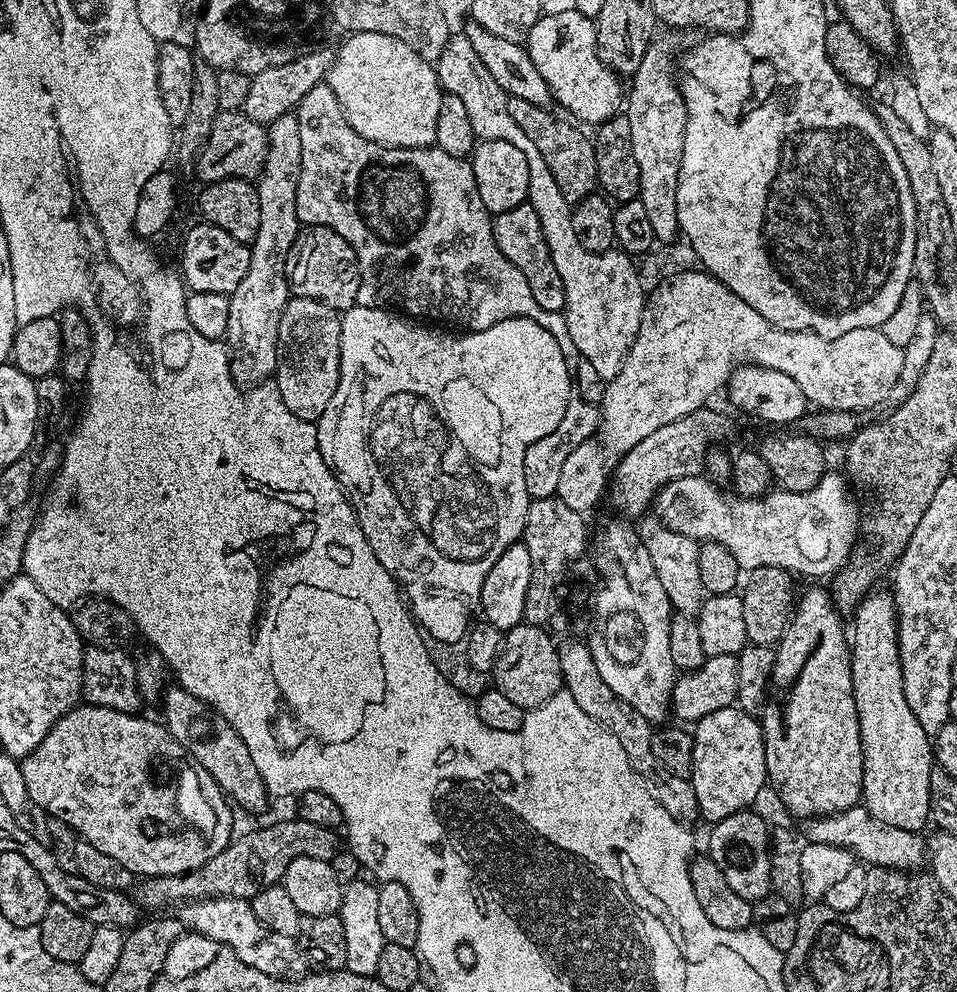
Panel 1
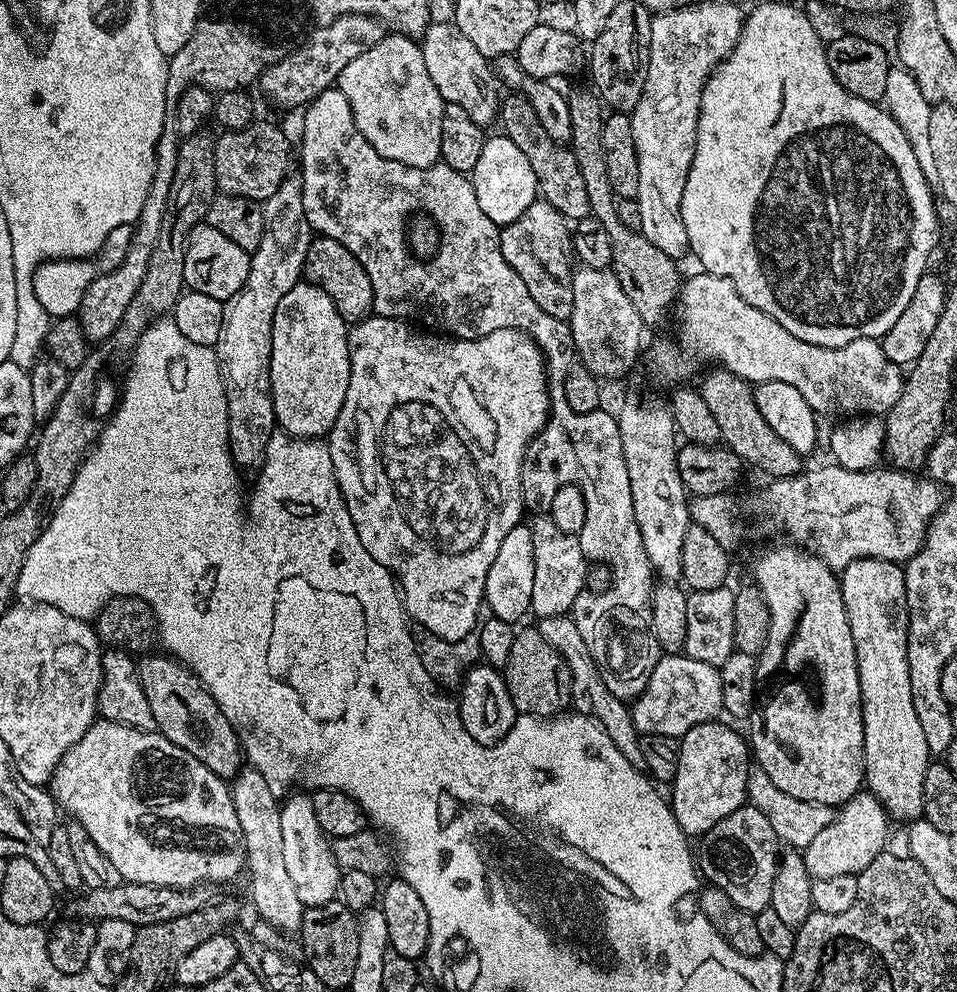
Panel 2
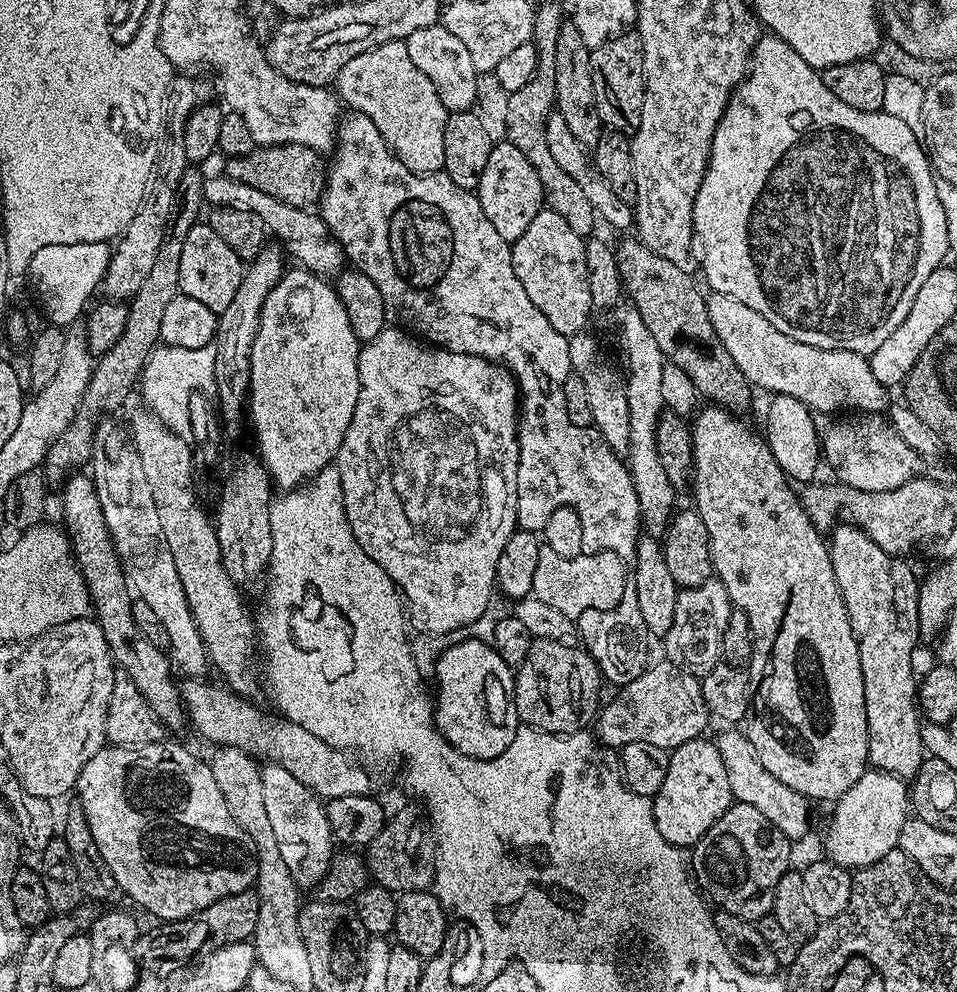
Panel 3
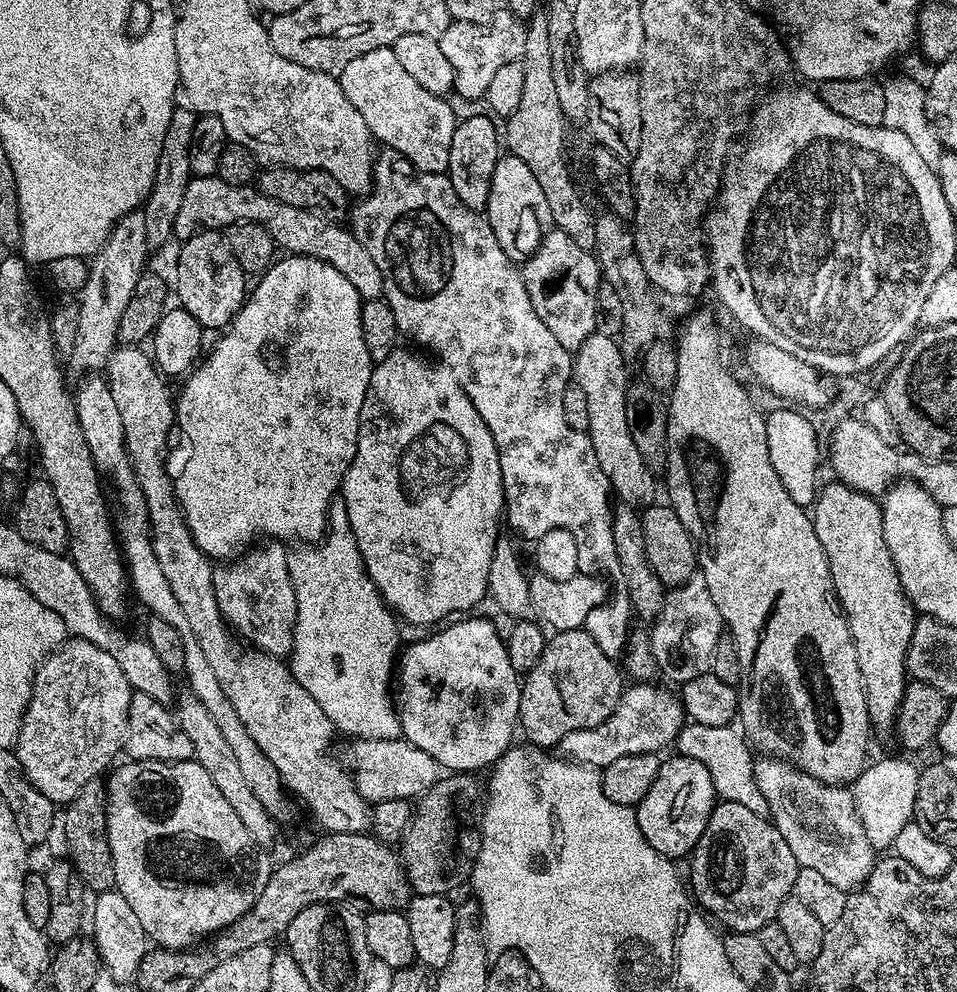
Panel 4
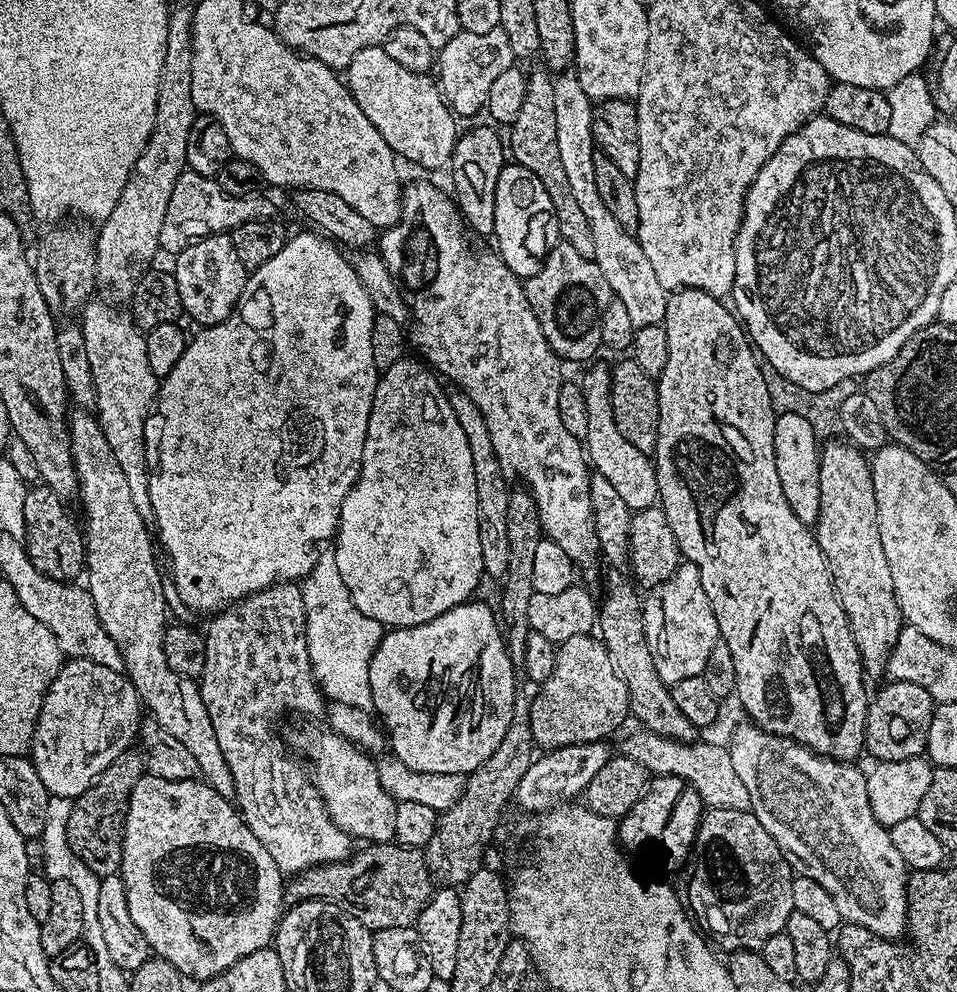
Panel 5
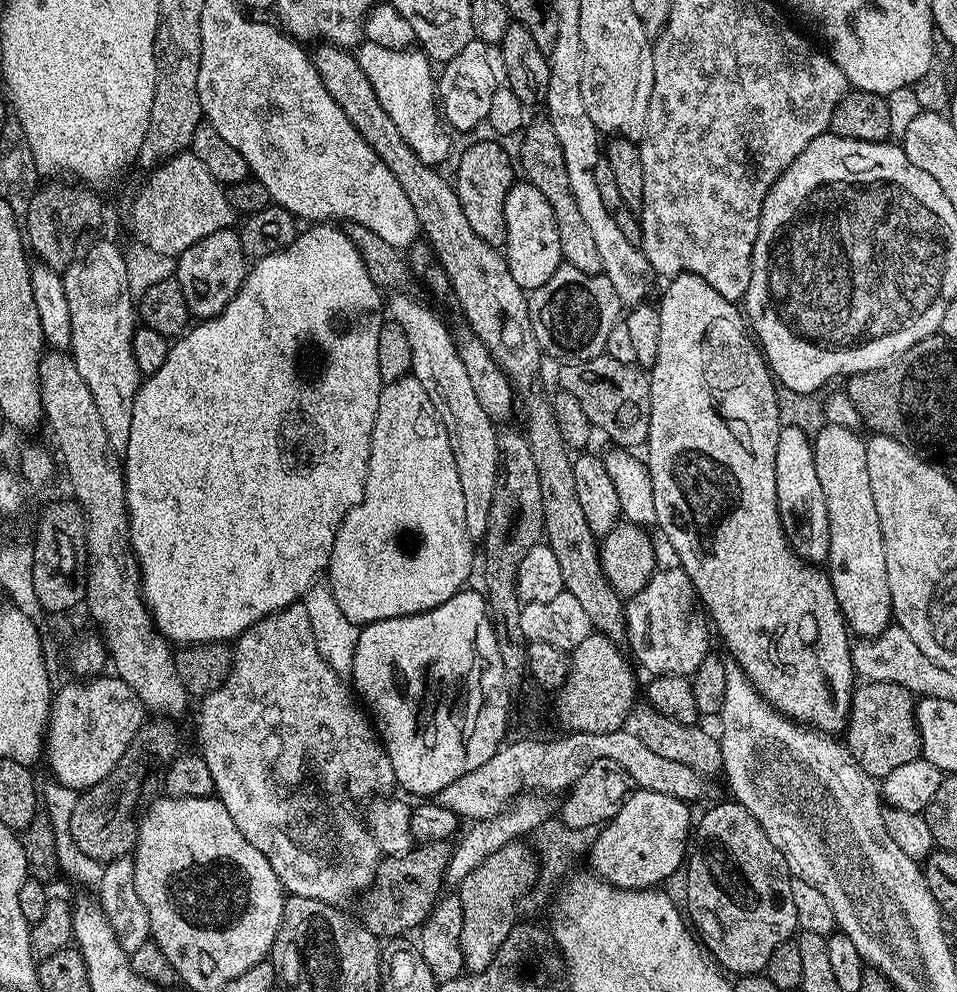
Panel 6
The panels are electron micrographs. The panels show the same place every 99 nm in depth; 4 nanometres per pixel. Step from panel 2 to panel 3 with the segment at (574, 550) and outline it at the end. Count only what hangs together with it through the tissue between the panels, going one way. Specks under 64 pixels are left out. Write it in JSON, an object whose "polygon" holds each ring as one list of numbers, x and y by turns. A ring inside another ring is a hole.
{"polygon":[[544,546,538,554,531,595,570,617,579,618,586,610,610,610,618,606,625,587,626,562,613,552,563,556]]}

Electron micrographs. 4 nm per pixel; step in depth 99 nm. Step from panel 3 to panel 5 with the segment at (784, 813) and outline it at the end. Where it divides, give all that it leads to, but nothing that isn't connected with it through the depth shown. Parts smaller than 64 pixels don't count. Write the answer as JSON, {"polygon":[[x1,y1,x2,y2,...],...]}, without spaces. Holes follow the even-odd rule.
{"polygon":[[636,730,633,736,628,736,624,740,623,755,634,758,634,762,642,762,646,770,653,776,677,776,682,778,694,790,698,790,700,799,704,801,708,808,721,808,722,810,742,810,747,812,750,809,750,793,746,791,746,786,742,778,738,778,738,773,734,770,734,762,730,762,730,754,727,747,720,744,700,744,701,742,685,742,682,740,666,740,663,736,654,734,647,730]]}

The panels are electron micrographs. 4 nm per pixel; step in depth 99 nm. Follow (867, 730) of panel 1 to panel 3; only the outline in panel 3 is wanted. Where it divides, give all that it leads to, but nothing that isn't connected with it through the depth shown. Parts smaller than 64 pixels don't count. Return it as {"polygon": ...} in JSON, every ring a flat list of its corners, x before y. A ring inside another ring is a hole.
{"polygon":[[851,522,835,525,830,536,830,551,834,578,846,602,850,626,856,635,858,654,862,662,868,719,868,763,873,769,888,772,892,776,911,778,926,759,920,733,922,717,918,711,918,680,917,677,912,677,912,651,916,648,916,640,921,639,918,626,918,576,912,573,907,559,891,556,886,550,882,550,882,546,878,546,878,542,874,542,874,538,870,538]]}

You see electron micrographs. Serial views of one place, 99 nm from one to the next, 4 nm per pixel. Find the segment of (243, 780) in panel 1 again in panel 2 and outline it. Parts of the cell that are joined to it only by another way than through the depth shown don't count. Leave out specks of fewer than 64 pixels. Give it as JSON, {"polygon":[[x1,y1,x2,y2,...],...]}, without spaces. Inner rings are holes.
{"polygon":[[167,654,152,655,145,655,138,667,142,694,146,694,150,714,154,714,155,731,174,742,174,746,186,750,186,754,194,754,206,770,221,776,225,782,231,781,242,768,242,745,237,729,189,668]]}

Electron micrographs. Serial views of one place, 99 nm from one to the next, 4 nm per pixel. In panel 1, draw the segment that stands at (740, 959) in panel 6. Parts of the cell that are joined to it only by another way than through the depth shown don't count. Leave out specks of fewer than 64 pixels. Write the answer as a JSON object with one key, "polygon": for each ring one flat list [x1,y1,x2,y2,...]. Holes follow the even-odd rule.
{"polygon":[[745,810,715,821,711,828,706,855,714,861,718,870,722,870,722,878,726,878,730,890,750,902,769,895,772,892,770,825,756,810]]}

